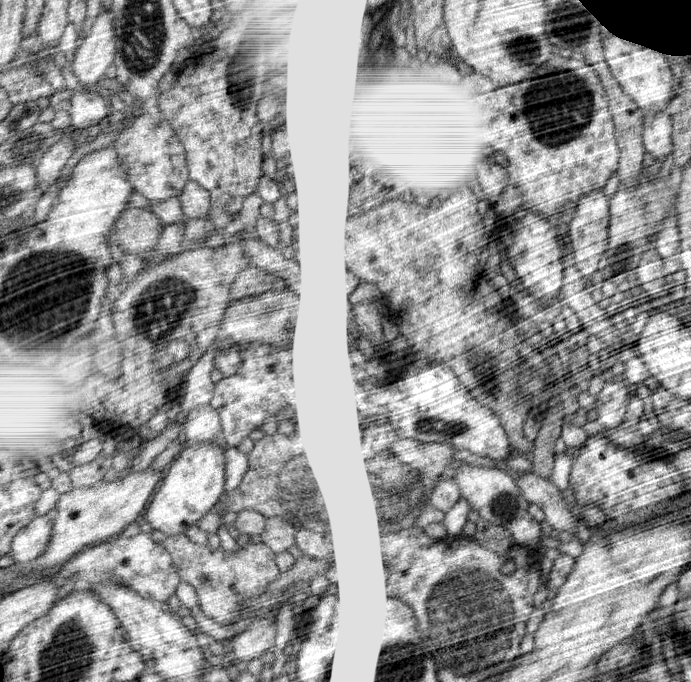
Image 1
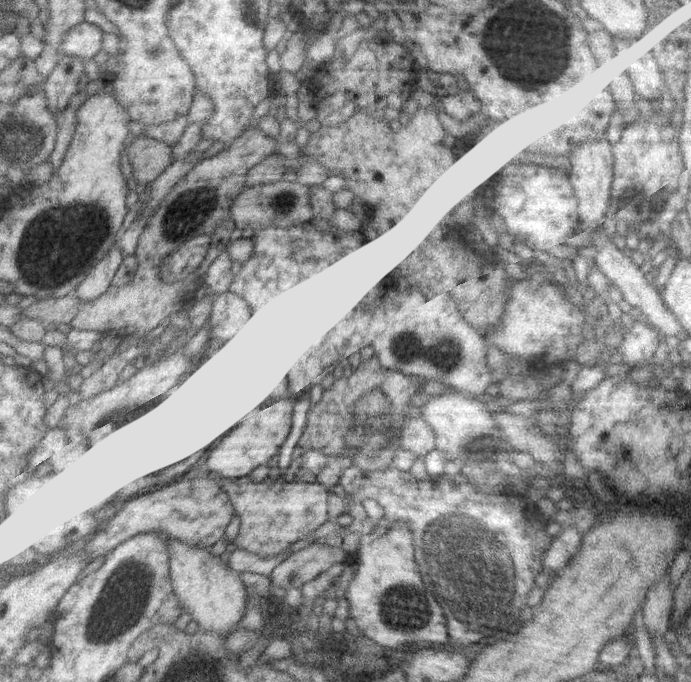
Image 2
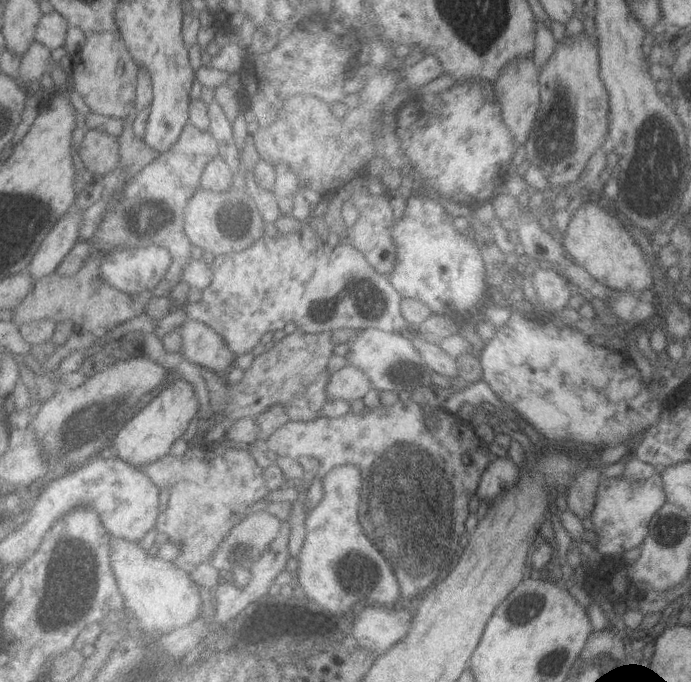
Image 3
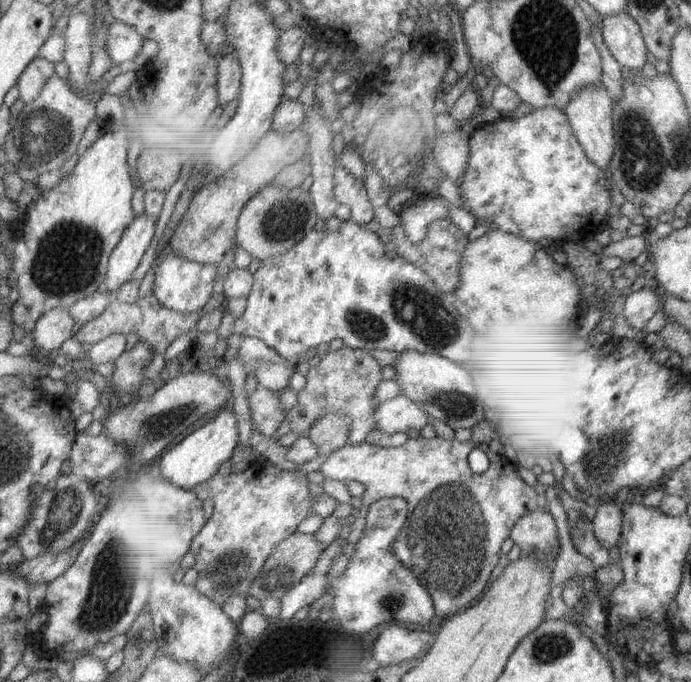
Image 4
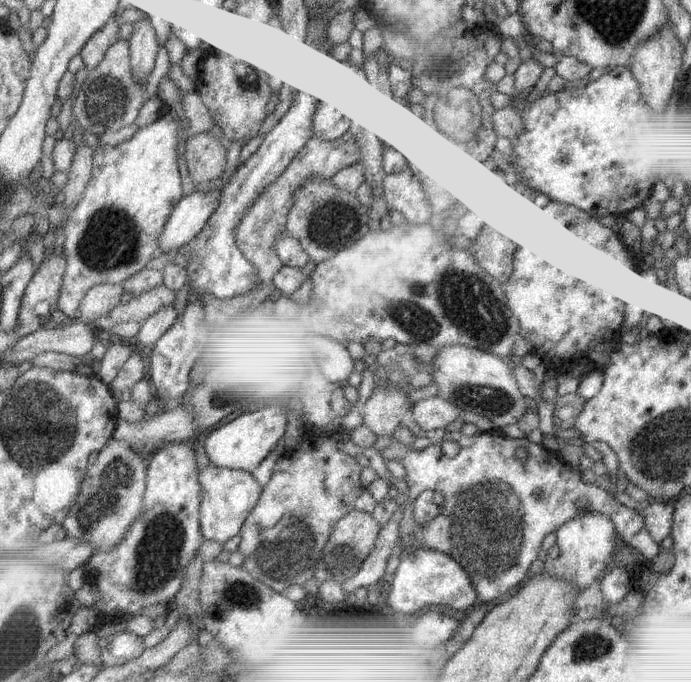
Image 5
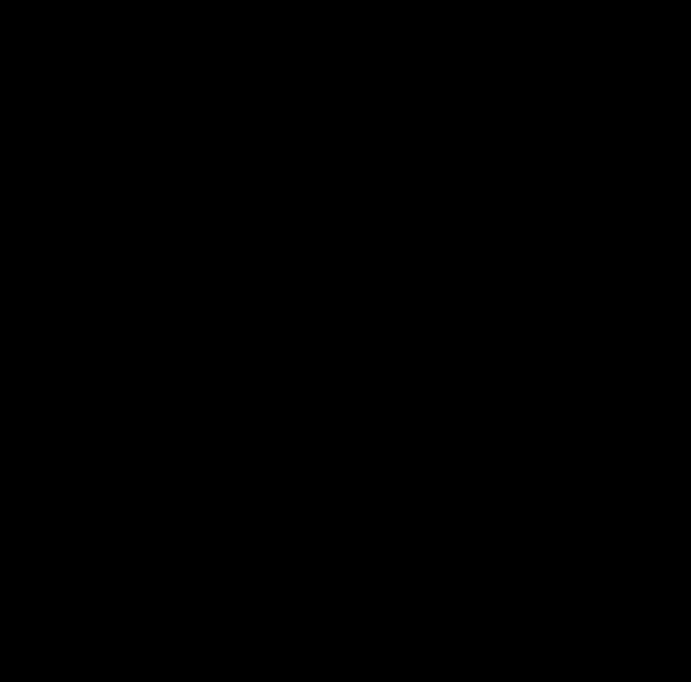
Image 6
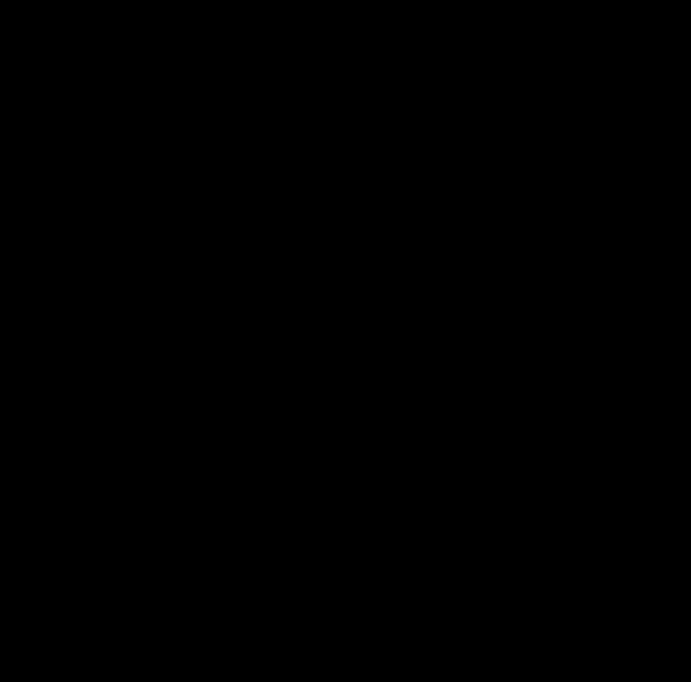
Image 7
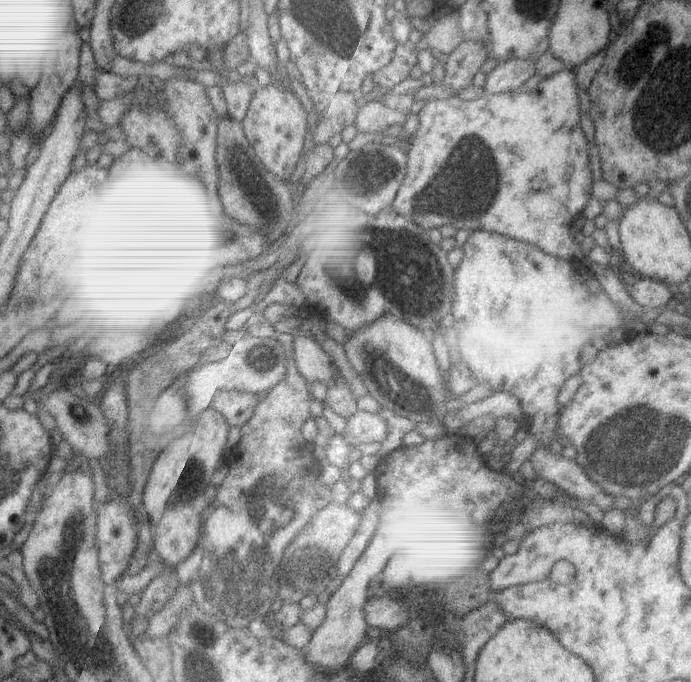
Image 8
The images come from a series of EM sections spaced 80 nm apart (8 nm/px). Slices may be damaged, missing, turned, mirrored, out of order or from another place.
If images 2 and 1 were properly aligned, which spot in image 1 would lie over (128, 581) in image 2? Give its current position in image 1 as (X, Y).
(78, 630)

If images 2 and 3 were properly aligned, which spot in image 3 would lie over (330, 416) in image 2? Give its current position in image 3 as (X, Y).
(253, 385)

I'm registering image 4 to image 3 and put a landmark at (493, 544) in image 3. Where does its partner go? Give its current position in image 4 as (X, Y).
(526, 579)

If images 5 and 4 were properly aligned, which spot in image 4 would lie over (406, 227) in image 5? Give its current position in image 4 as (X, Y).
(347, 219)

